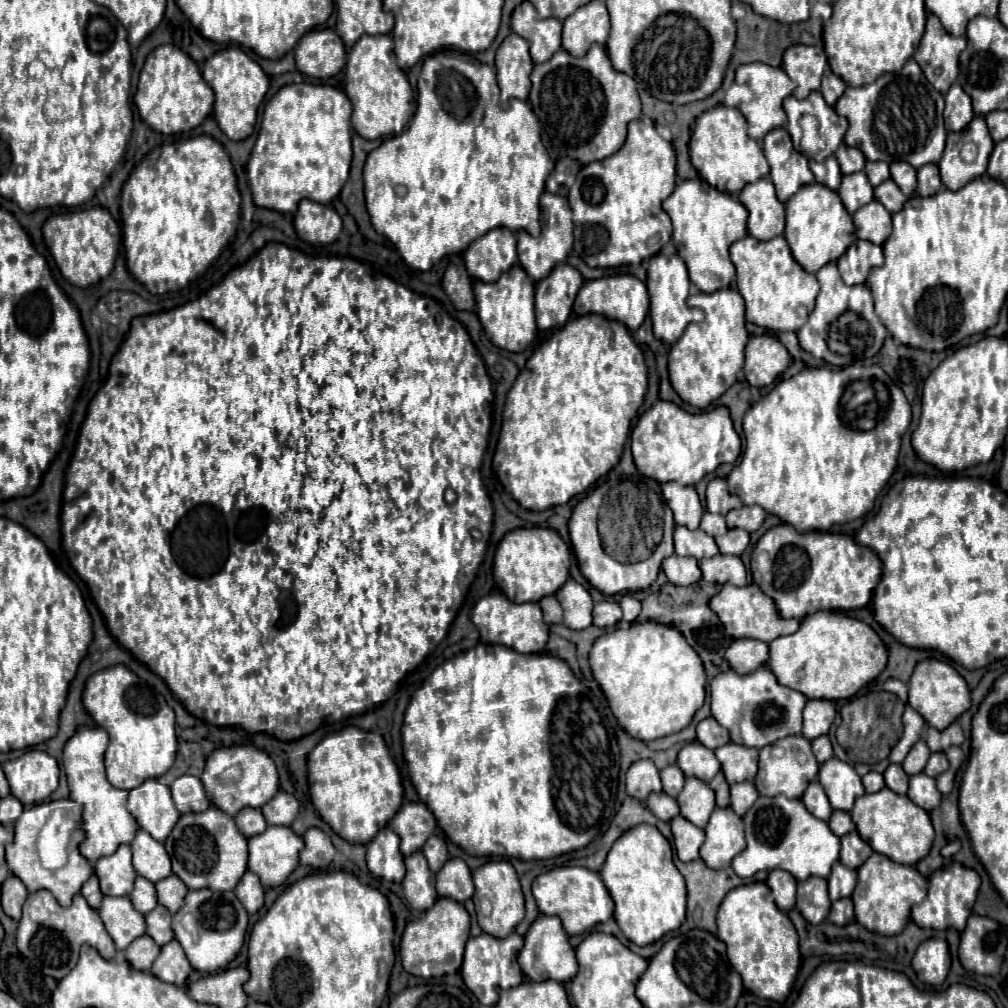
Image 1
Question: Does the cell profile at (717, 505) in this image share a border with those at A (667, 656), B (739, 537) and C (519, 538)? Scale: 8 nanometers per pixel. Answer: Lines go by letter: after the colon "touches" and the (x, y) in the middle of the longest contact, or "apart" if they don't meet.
A: apart
B: apart
C: apart

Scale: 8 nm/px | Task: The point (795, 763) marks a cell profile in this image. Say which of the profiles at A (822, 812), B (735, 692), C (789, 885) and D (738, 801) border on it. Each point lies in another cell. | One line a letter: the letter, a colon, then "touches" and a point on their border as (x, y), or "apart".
A: touches (807, 786)
B: touches (780, 739)
C: apart
D: touches (756, 787)

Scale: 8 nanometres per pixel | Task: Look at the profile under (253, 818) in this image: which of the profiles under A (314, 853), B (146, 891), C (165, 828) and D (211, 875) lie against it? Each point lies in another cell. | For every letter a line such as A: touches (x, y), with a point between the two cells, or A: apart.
A: apart
B: apart
C: apart
D: touches (238, 828)

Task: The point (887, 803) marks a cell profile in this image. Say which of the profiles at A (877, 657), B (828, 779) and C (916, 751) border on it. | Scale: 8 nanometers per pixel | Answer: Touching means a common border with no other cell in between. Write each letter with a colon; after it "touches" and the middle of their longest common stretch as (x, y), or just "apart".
A: apart
B: touches (854, 801)
C: apart

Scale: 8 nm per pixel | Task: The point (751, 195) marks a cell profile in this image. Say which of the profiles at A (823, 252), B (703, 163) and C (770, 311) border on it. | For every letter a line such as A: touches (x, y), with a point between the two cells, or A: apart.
A: touches (785, 219)
B: touches (753, 182)
C: touches (764, 239)

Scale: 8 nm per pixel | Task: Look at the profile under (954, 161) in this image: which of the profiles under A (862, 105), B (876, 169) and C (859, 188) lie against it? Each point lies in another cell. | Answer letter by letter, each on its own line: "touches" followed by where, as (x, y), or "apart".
A: touches (944, 148)
B: apart
C: apart

